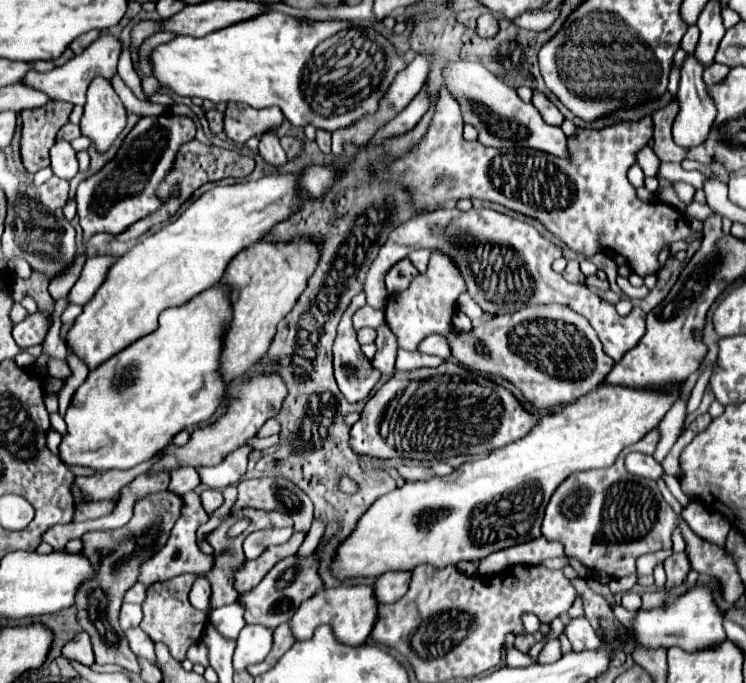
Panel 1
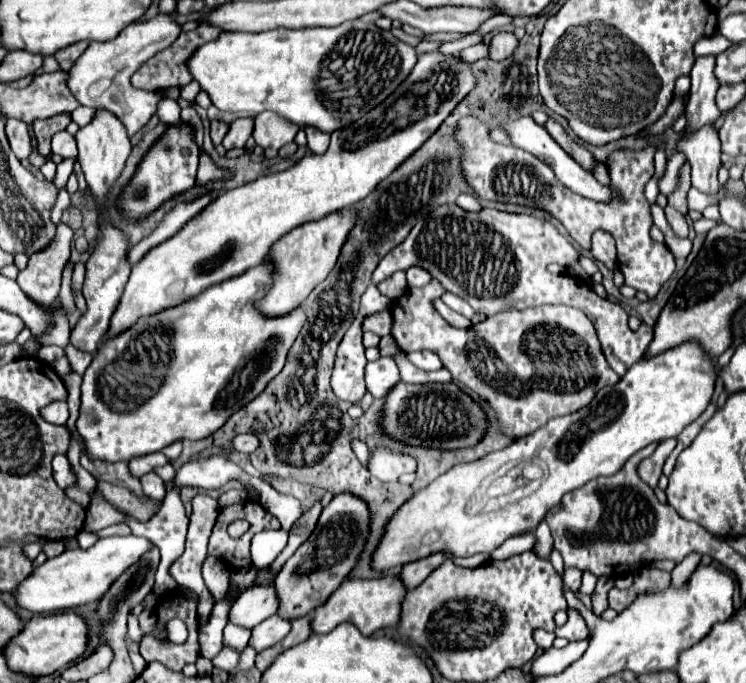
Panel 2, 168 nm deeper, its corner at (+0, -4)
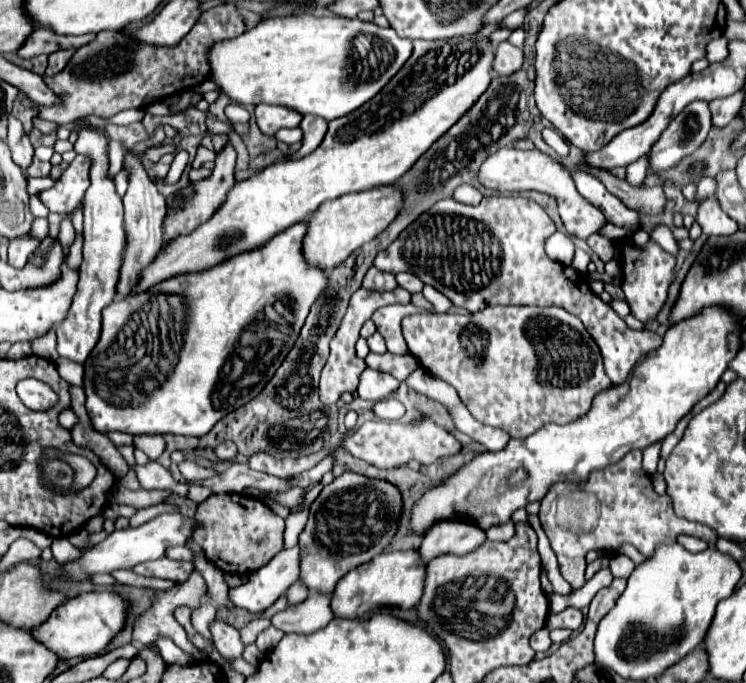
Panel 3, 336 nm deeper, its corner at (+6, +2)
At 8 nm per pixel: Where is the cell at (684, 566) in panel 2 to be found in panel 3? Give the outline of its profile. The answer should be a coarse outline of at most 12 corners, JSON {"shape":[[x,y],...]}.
{"shape":[[681,536],[677,542],[687,550],[705,550],[707,542],[695,536]]}

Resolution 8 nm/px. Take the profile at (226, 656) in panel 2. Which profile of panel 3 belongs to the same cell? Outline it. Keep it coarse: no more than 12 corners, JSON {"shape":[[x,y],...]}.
{"shape":[[255,618],[241,628],[243,644],[255,638],[271,626],[271,618]]}

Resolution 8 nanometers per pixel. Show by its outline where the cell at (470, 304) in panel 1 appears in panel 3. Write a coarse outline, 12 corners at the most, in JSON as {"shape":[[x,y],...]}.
{"shape":[[433,286],[423,288],[423,296],[437,312],[447,312],[453,304]]}

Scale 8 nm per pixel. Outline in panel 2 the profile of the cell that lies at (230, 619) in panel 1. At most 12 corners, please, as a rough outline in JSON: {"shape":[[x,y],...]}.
{"shape":[[275,588],[245,590],[229,622],[253,628],[275,614]]}

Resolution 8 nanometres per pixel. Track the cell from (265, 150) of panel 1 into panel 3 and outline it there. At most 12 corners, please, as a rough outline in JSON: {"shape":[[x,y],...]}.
{"shape":[[257,104],[255,118],[263,134],[295,128],[303,114],[275,104]]}

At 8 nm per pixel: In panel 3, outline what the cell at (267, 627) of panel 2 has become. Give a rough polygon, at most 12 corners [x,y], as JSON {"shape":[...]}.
{"shape":[[311,592],[305,602],[275,614],[283,632],[309,634],[335,614],[331,594]]}

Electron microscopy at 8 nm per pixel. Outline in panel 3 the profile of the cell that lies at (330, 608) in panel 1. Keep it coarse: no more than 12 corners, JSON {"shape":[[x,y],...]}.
{"shape":[[417,550],[381,552],[333,592],[333,612],[409,610],[425,588]]}

